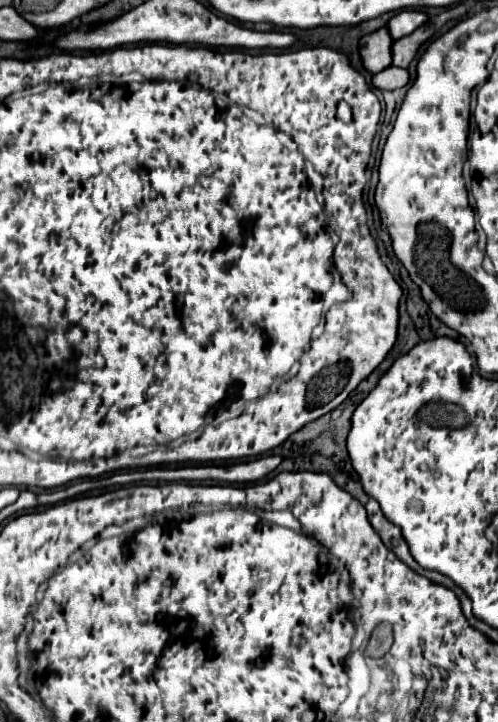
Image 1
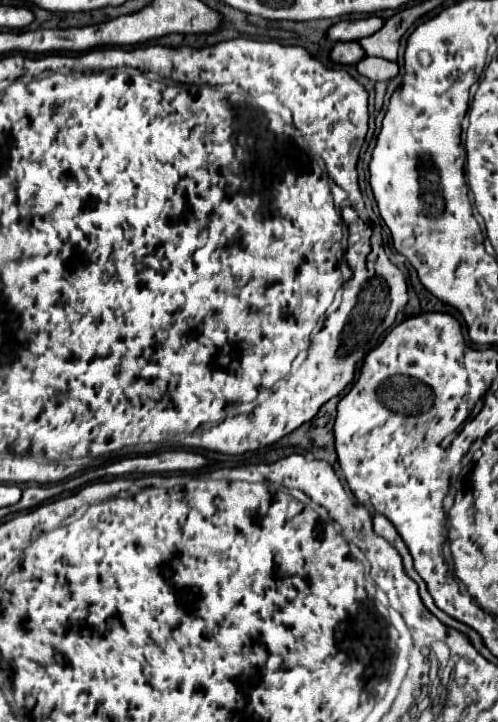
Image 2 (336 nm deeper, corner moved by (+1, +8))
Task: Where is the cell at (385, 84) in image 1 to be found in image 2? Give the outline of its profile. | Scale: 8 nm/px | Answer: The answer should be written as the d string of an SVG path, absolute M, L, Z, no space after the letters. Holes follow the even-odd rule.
M365 56L361 62L357 62L357 72L361 76L367 76L373 82L379 80L391 80L397 76L399 66L397 62L385 60L385 58L373 58L373 56Z

